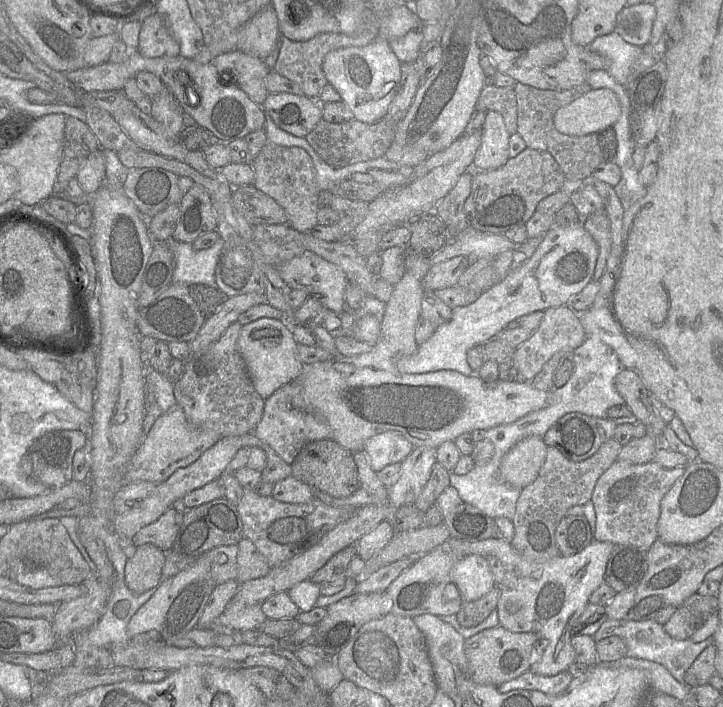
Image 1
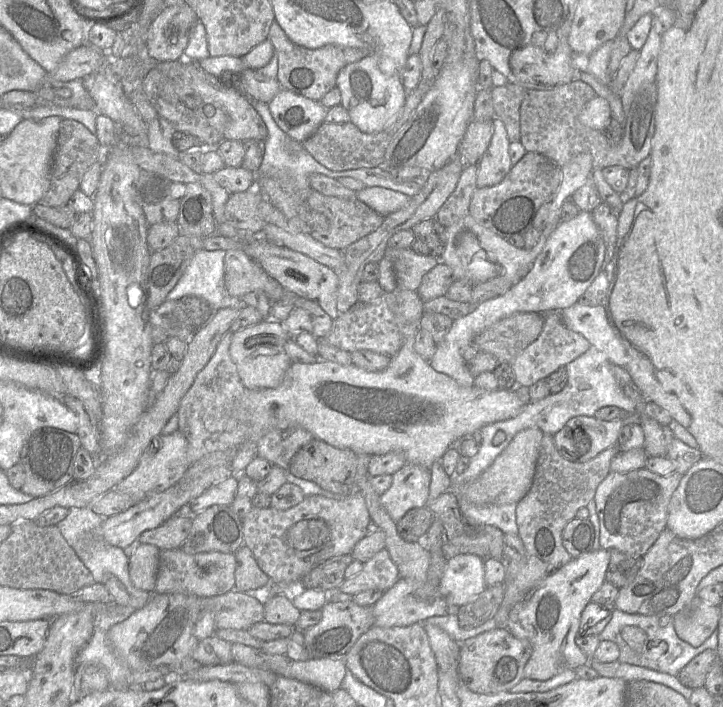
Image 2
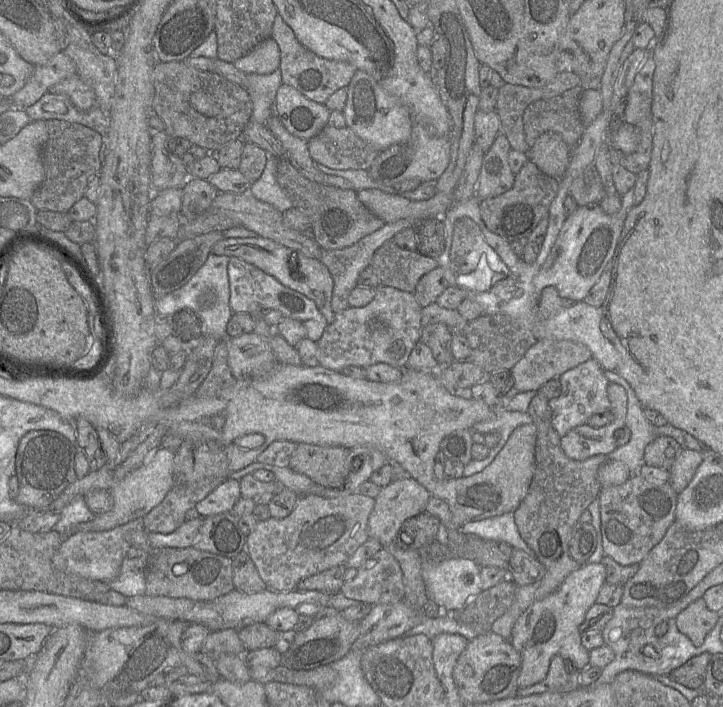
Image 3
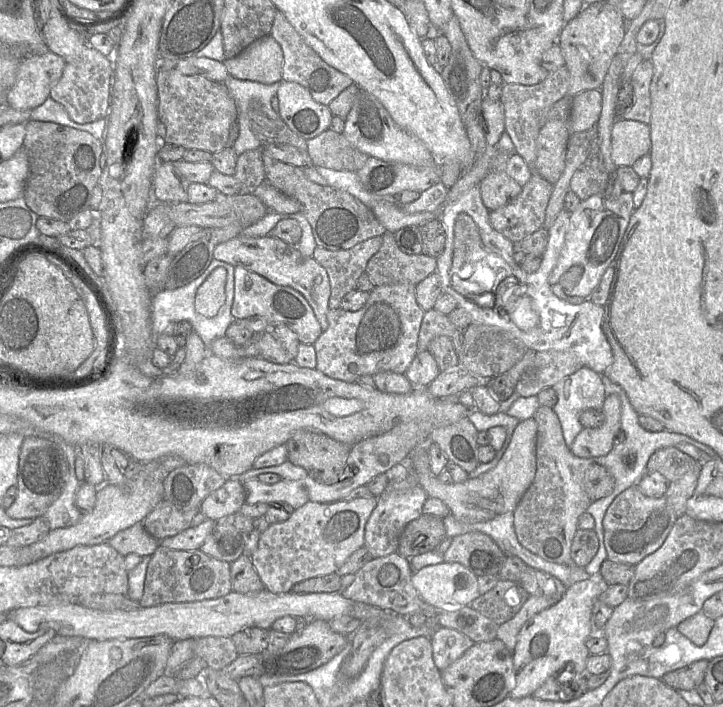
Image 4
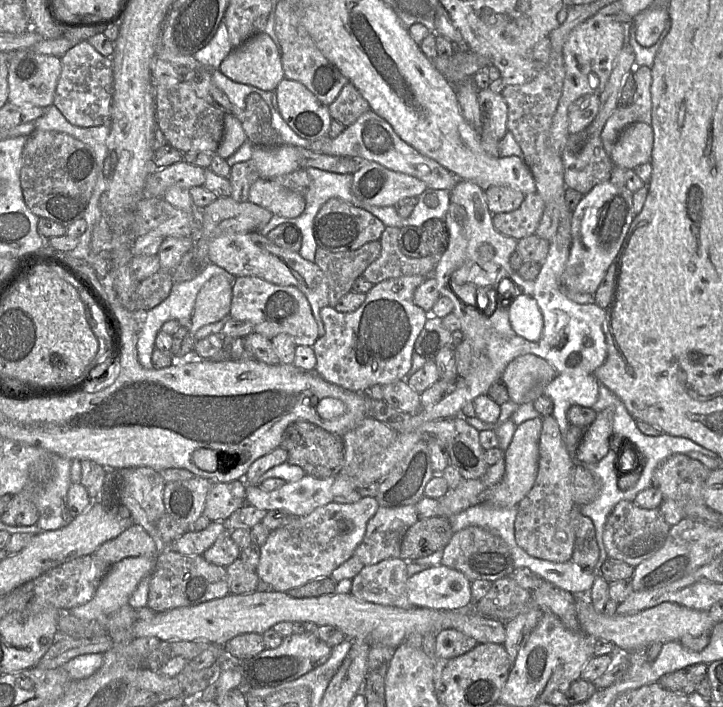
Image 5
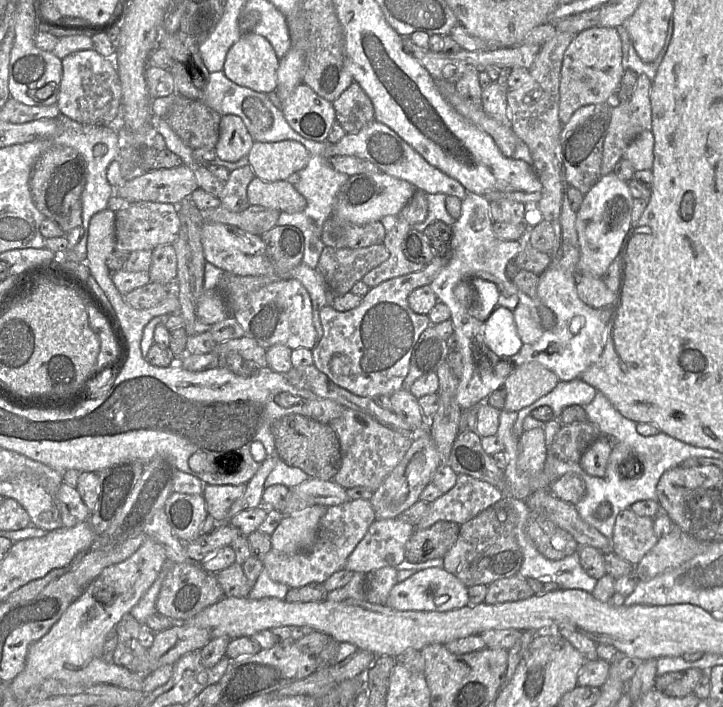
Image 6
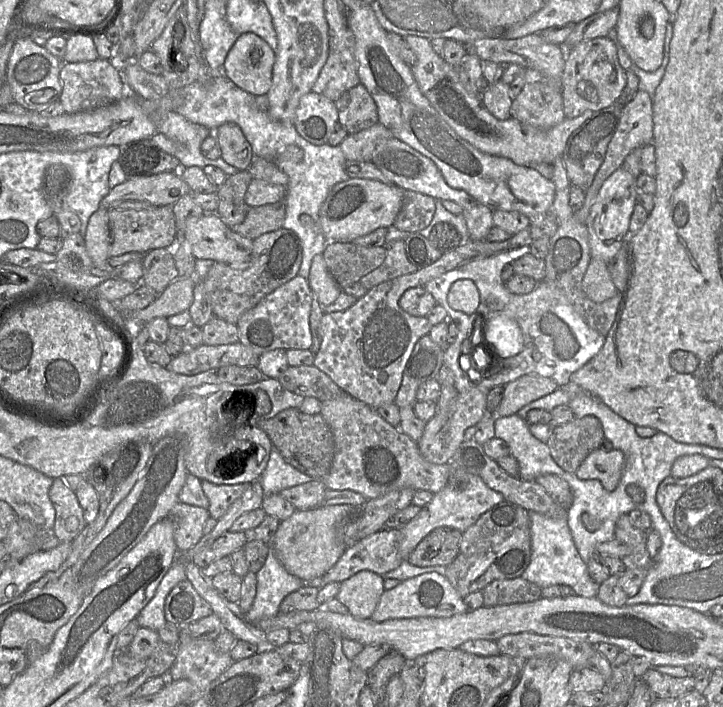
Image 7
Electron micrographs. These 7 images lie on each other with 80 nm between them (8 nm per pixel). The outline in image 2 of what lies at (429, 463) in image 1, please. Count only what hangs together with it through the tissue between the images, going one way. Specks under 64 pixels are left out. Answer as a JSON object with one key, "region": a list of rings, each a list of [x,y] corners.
{"region":[[[405,463],[392,477],[391,486],[380,495],[380,503],[397,523],[408,510],[426,507],[431,474],[425,467]]]}

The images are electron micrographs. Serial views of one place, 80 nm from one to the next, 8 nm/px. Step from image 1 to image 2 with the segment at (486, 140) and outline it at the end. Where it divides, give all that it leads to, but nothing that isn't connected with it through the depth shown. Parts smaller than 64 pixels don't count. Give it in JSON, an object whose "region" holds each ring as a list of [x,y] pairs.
{"region":[[[496,115],[492,118],[491,142],[480,158],[477,172],[477,187],[489,187],[500,183],[512,168],[510,140],[503,121]]]}

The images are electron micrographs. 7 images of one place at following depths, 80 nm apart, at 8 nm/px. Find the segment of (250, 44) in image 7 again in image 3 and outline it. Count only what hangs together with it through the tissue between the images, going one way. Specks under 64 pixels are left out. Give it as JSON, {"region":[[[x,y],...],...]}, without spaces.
{"region":[[[271,37],[263,40],[245,56],[237,59],[234,66],[249,74],[271,74],[280,67],[280,51]]]}

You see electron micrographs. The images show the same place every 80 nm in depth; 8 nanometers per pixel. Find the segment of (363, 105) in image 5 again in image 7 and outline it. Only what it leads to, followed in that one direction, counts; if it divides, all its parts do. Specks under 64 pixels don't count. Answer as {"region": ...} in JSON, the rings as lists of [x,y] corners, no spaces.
{"region":[[[358,84],[335,101],[338,122],[348,134],[370,128],[378,122],[377,105],[363,84]]]}

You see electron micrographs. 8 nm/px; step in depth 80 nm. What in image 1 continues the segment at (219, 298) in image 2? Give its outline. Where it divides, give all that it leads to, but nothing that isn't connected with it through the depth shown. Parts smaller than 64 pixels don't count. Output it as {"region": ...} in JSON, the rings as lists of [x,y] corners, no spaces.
{"region":[[[220,238],[206,250],[195,250],[192,243],[184,243],[175,240],[165,242],[175,256],[175,269],[173,283],[195,285],[204,284],[217,287],[215,269],[218,259],[224,247],[224,241]]]}

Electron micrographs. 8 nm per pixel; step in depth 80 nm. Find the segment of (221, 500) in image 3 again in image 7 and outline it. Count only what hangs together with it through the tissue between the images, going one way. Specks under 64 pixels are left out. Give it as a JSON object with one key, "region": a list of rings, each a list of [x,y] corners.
{"region":[[[201,480],[201,483],[209,500],[209,515],[217,521],[226,514],[231,504],[251,487],[251,483],[216,485],[207,480]]]}

